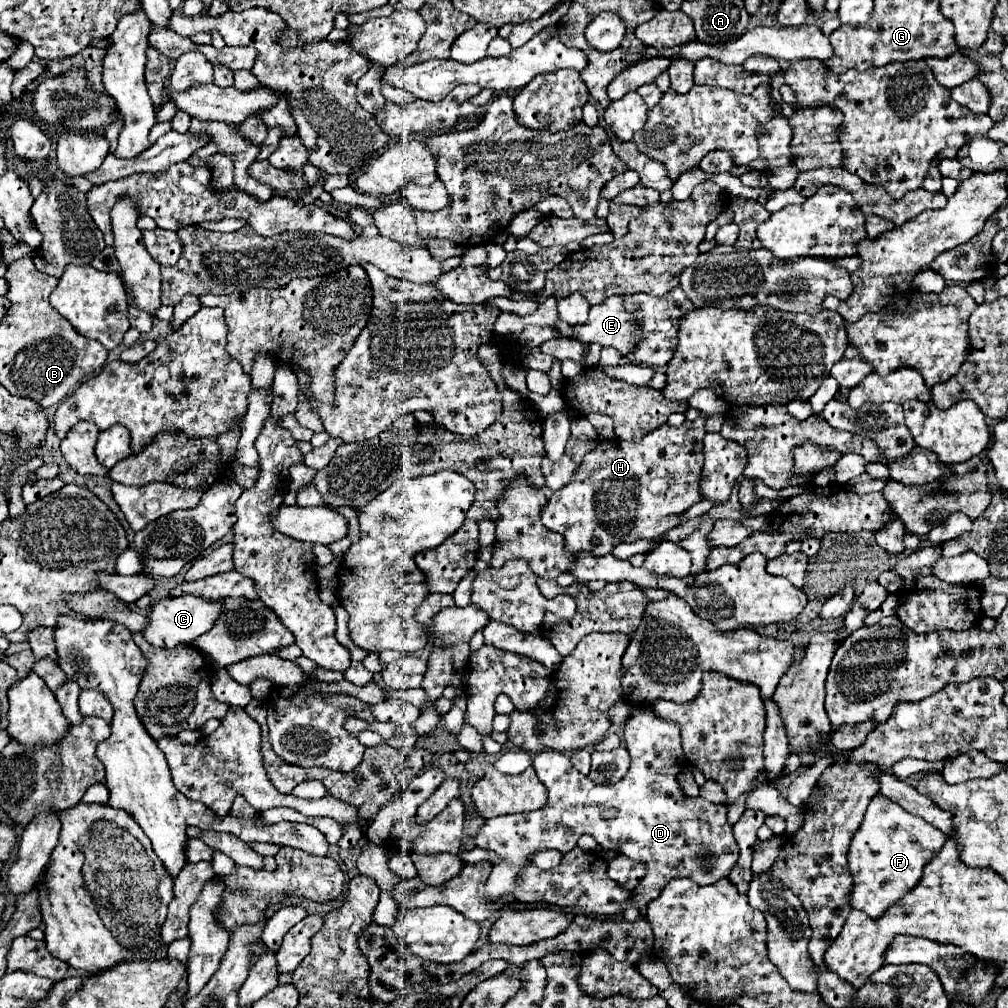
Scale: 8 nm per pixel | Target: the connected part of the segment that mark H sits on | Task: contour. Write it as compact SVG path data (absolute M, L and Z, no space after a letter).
M698 416L694 422L686 420L680 428L664 424L648 432L648 436L644 436L644 440L640 442L624 442L620 438L600 442L596 450L585 455L574 478L562 490L552 494L542 512L544 526L560 532L566 538L568 554L590 550L596 556L610 554L614 546L620 542L636 542L640 538L654 540L662 536L666 530L678 526L680 516L690 506L702 500L700 494L700 478L704 464L702 438L706 434L706 428L702 426L704 426L702 416Z

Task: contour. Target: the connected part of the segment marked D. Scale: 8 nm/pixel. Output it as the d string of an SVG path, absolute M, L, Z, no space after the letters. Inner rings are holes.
M638 708L624 726L624 742L632 756L630 770L624 780L606 786L592 784L592 780L580 774L562 752L544 750L536 754L532 766L540 782L548 788L548 804L534 812L490 818L474 836L474 846L492 850L500 858L486 882L486 902L496 902L498 898L514 894L518 872L532 864L534 854L550 848L566 854L576 846L582 834L590 834L602 848L624 854L646 866L646 874L638 884L640 888L636 886L638 902L648 904L648 890L658 890L660 896L662 888L674 878L690 878L700 886L728 878L738 860L738 844L728 824L726 804L688 798L688 808L680 808L672 796L668 796L668 800L664 800L664 796L652 796L652 808L648 808L648 788L680 788L676 776L686 760L680 728L672 720L658 718L650 708ZM606 806L618 808L612 820L602 818Z

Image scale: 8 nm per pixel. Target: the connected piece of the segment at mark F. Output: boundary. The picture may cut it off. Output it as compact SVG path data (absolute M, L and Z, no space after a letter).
M876 794L868 804L866 816L848 850L848 864L854 878L852 908L866 912L870 918L884 916L890 906L920 882L924 866L938 856L944 842L946 836L924 818L914 816L886 796Z

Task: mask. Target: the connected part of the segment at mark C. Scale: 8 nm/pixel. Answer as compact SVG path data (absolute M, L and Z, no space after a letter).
M198 596L166 598L152 606L150 622L148 622L146 630L142 630L142 636L150 644L164 646L164 648L176 648L176 644L190 644L198 636L210 632L220 614L222 614L222 600L206 600L206 598L198 598Z

